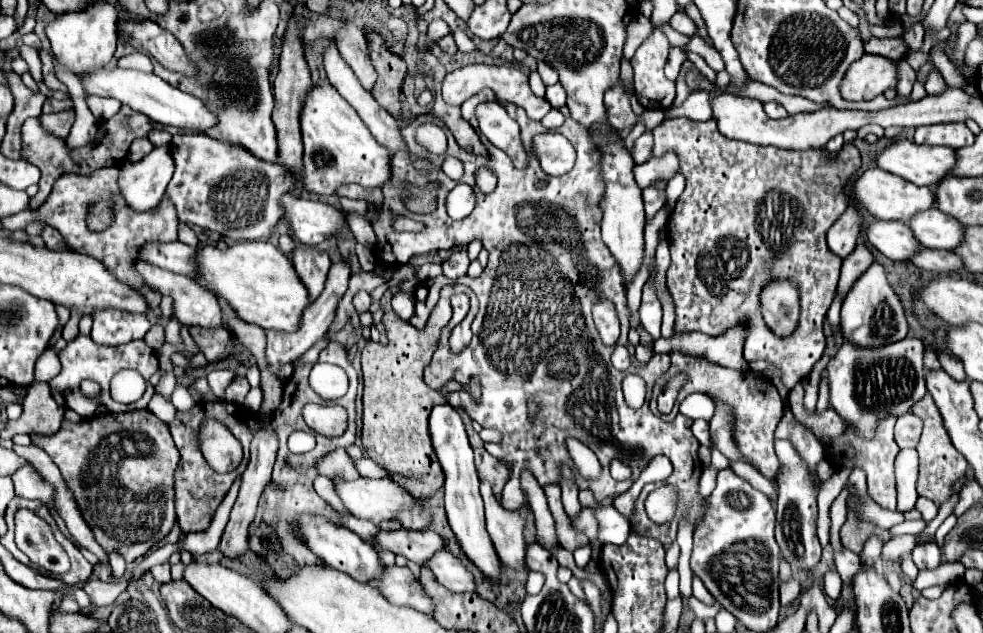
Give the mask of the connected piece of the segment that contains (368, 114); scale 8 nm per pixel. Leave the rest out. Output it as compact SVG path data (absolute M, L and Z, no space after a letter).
M332 42L324 46L324 66L326 66L326 74L328 74L330 84L332 84L332 86L340 92L340 96L360 114L360 118L362 118L364 124L370 128L370 132L374 134L374 138L376 138L382 146L386 146L392 154L396 154L398 150L402 150L402 136L400 136L400 128L398 128L396 120L394 120L382 106L378 106L378 102L374 100L374 96L372 96L370 92L366 92L366 90L360 86L358 78L354 76L354 72L350 70L350 66L346 66L346 62L342 60L342 56L338 54L336 44L332 44Z

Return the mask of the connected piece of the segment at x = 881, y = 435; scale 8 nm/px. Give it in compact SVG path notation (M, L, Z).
M886 416L878 422L876 426L876 434L874 438L862 438L858 434L858 430L854 430L854 426L846 428L844 434L840 438L822 438L824 444L824 452L826 452L826 460L840 464L840 468L852 468L858 466L866 472L868 478L868 490L874 502L878 502L882 508L894 510L896 508L896 480L894 480L894 458L900 452L898 444L894 442L894 416Z

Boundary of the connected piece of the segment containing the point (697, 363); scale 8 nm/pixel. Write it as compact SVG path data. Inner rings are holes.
M672 352L670 358L672 358L672 364L670 364L670 370L666 372L668 378L678 376L678 374L686 374L686 384L680 388L680 394L676 398L676 408L684 400L684 394L692 394L692 392L710 394L710 396L716 396L716 398L728 402L732 406L732 410L736 412L736 434L734 436L740 446L740 452L766 478L774 478L774 474L778 470L778 456L774 452L774 430L782 418L782 400L780 400L778 390L772 384L772 380L766 378L764 374L756 376L750 370L724 368L720 364L706 360L706 358L686 356L682 352Z

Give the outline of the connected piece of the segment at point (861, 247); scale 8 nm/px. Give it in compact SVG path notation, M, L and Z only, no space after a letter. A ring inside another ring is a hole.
M860 242L842 262L842 274L840 274L840 282L838 282L838 294L844 298L850 290L850 286L856 282L856 278L874 262L870 248Z

